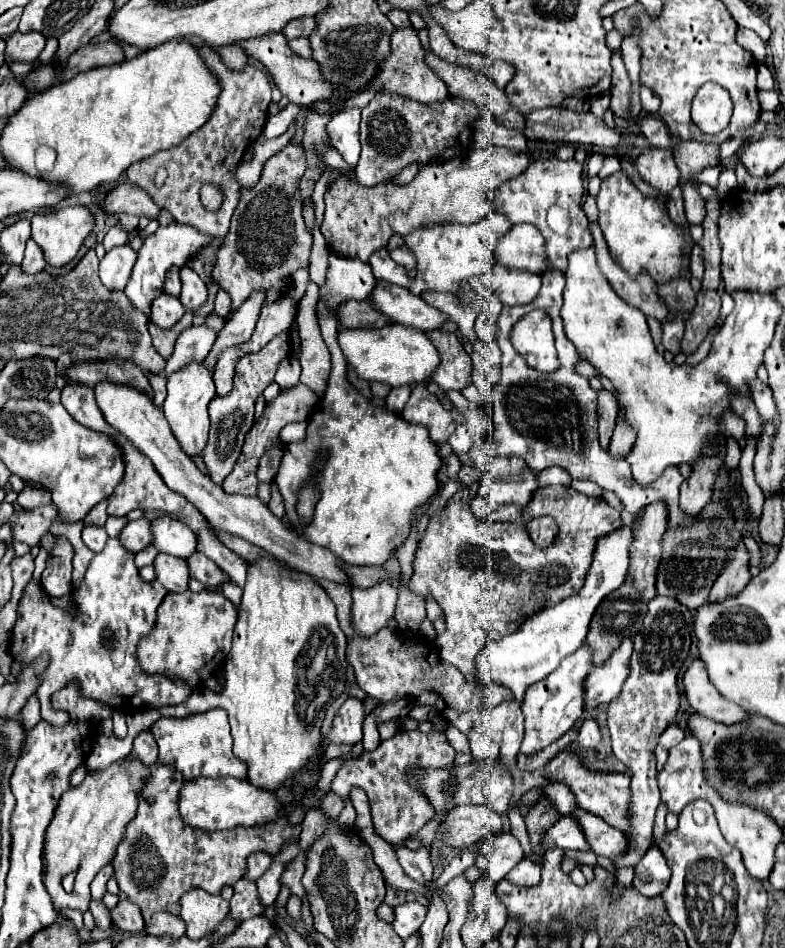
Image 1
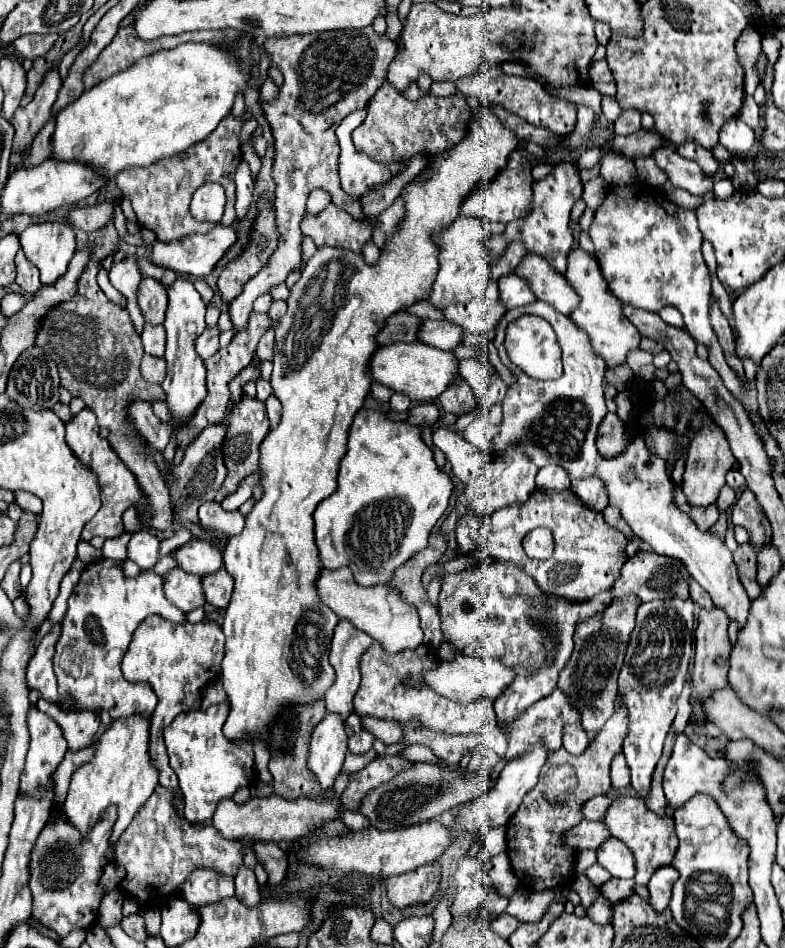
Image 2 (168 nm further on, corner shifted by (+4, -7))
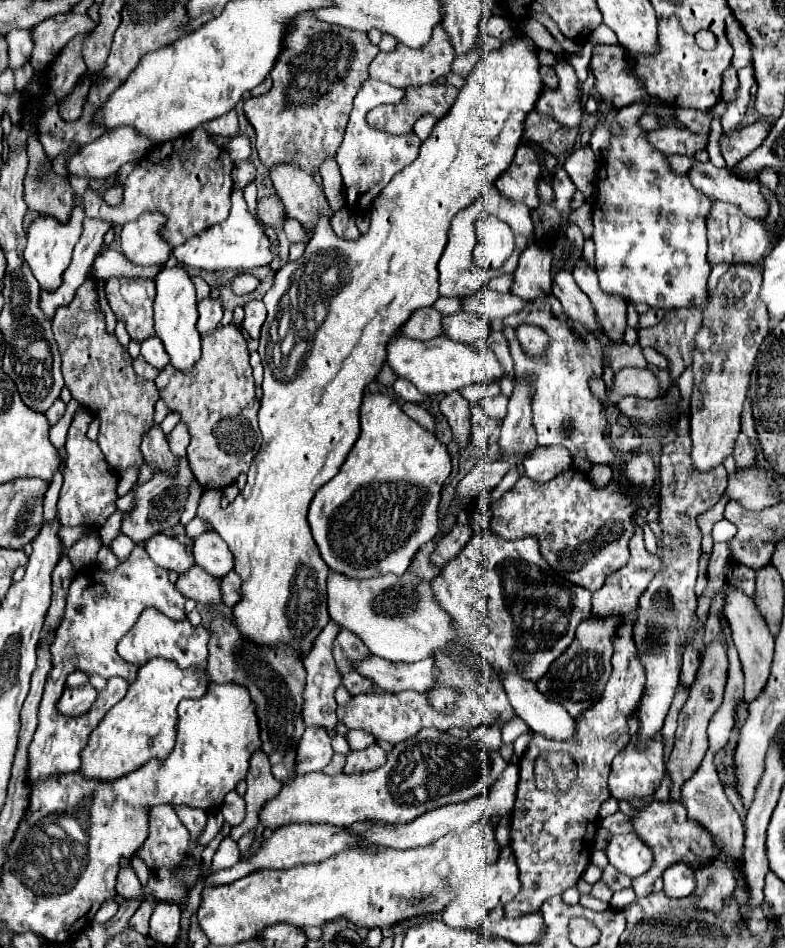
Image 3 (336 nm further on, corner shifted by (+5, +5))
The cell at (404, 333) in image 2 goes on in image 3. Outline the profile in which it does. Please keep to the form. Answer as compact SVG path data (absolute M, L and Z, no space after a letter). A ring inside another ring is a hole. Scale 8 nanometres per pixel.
M433 307L419 309L417 313L413 313L413 317L409 317L405 329L401 329L401 335L417 341L431 341L443 335L441 319L443 315Z

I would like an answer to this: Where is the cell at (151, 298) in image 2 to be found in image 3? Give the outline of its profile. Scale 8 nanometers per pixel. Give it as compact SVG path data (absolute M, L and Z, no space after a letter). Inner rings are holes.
M109 279L105 295L117 321L125 323L129 337L137 343L153 337L153 281L149 279Z

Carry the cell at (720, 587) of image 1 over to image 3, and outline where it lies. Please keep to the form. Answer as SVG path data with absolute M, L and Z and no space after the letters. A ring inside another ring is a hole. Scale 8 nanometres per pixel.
M709 645L705 657L701 657L701 667L697 671L695 683L689 687L689 699L679 713L679 727L675 731L675 749L671 751L667 769L671 777L669 801L681 801L681 785L693 777L699 769L707 751L707 725L723 701L723 691L727 683L727 653L725 645Z

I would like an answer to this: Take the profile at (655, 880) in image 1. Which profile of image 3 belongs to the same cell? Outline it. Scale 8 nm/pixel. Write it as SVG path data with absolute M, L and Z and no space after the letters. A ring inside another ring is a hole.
M675 863L663 871L663 893L669 897L689 897L695 889L695 873L691 865Z

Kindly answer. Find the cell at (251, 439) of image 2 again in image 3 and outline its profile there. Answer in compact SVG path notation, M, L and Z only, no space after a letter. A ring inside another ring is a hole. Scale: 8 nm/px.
M225 325L201 335L201 359L193 369L179 371L169 363L157 375L155 385L167 407L177 411L189 427L191 445L187 447L187 461L203 489L223 489L249 471L261 447L261 431L257 427L259 401L253 389L249 351L241 327Z

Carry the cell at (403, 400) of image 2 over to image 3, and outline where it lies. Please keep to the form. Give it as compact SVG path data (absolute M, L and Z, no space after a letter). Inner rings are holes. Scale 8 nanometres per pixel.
M399 377L395 383L393 383L393 389L395 389L395 393L397 393L397 395L399 395L403 401L411 401L411 403L423 403L423 401L427 401L427 399L429 399L429 395L419 393L411 381L401 379L401 377Z

